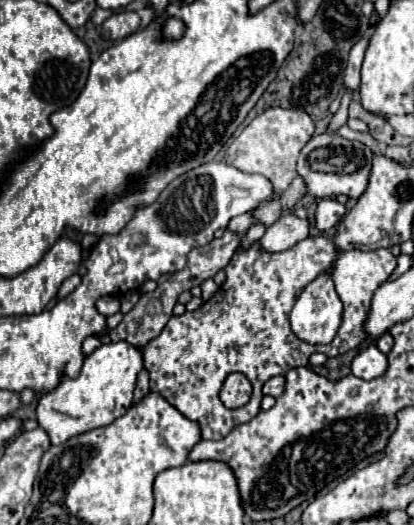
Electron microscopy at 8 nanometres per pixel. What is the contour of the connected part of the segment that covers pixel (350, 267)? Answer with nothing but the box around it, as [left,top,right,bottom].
[143,234,397,440]

